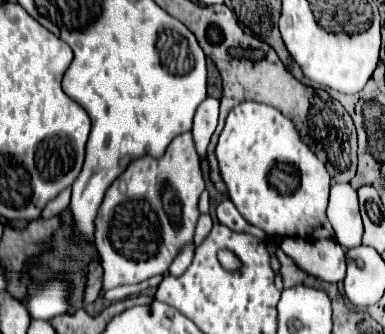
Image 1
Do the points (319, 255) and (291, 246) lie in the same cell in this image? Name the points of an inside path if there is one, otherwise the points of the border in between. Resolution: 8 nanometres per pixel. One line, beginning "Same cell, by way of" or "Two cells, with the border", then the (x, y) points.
Same cell, by way of (305, 255)

